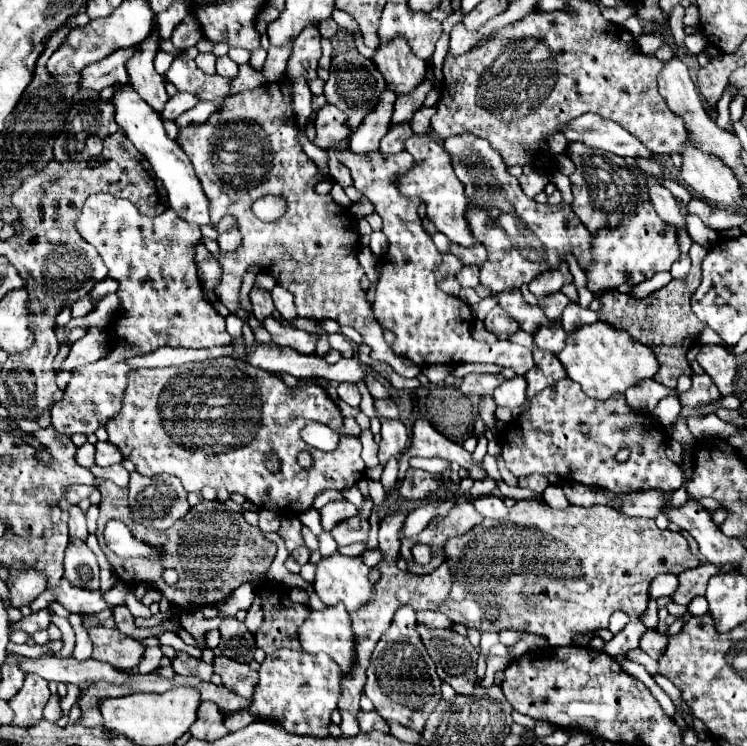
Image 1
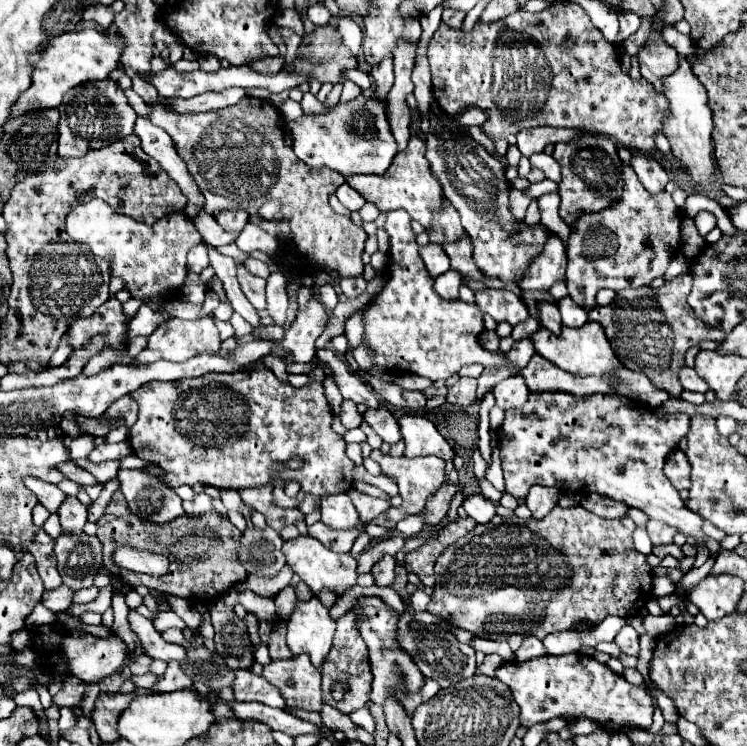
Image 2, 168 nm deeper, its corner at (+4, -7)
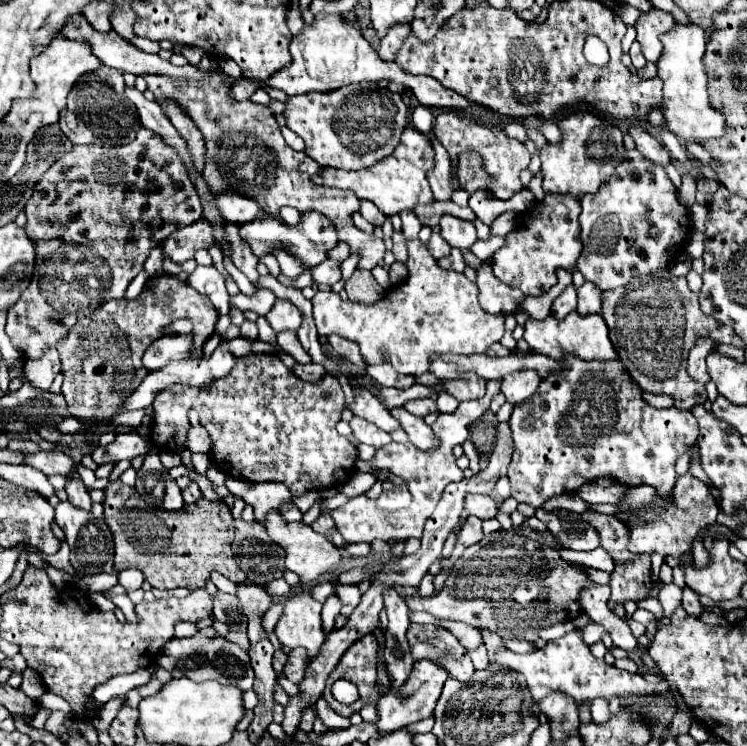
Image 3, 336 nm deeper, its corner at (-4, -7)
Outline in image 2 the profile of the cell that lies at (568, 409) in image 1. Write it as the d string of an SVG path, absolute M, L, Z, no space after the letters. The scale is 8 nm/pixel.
M530 393L528 401L520 409L506 411L506 419L500 427L500 459L504 471L506 491L516 499L526 497L532 485L558 487L560 491L572 491L578 495L600 493L604 497L624 501L630 507L640 509L650 519L662 521L680 533L694 537L700 545L706 545L702 531L702 517L696 517L680 499L674 485L664 477L664 461L670 451L678 447L682 437L690 431L690 417L684 413L672 413L658 417L652 409L622 397L622 395L588 395L576 397L570 393Z

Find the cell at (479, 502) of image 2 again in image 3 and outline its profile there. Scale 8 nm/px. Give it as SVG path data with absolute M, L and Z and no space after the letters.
M468 495L464 501L466 515L474 515L478 519L494 519L498 513L498 505L488 495Z

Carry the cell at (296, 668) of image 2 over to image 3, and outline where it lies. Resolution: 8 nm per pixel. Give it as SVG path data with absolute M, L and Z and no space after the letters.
M292 649L288 653L288 661L286 661L286 667L284 667L284 675L294 681L294 683L300 683L302 677L304 677L304 669L308 665L308 655L306 655L306 649Z

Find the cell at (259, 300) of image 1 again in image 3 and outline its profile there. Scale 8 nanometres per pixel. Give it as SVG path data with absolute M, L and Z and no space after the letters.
M226 223L226 241L230 243L230 257L232 263L252 281L256 283L256 279L260 277L256 271L256 263L258 257L252 253L250 245L240 237L240 225L238 223Z

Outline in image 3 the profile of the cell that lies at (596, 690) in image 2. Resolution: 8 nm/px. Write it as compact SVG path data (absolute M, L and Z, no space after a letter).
M578 629L570 631L568 635L564 635L556 641L546 643L546 647L542 647L542 649L534 649L534 651L524 653L524 655L512 653L508 649L498 649L496 651L496 663L520 671L526 677L528 689L536 701L546 697L552 691L560 691L564 695L570 695L580 703L592 701L596 697L630 699L630 697L642 697L642 695L666 691L666 685L648 683L638 673L628 673L628 671L622 671L614 665L608 665L604 659L596 659L590 653L590 647L582 641L582 633Z

